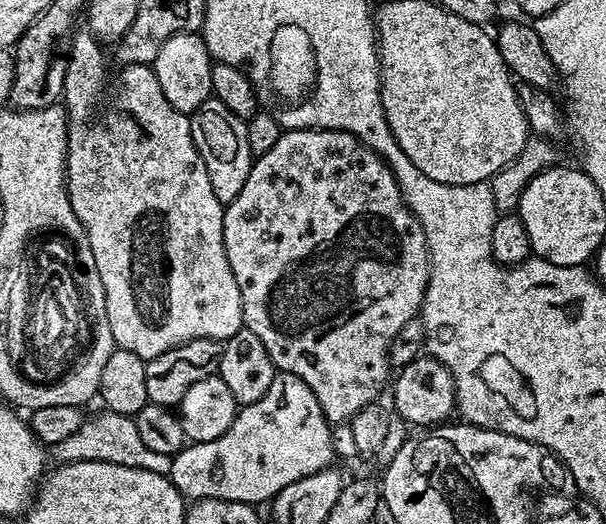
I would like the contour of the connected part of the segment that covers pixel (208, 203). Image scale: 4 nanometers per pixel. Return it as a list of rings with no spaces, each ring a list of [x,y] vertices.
[[[87,28],[80,29],[70,39],[69,49],[65,54],[67,71],[61,102],[67,112],[67,169],[65,171],[67,195],[73,204],[73,212],[77,212],[77,220],[81,220],[81,228],[85,228],[85,236],[89,236],[89,248],[93,248],[93,260],[97,260],[97,272],[101,272],[101,284],[105,288],[105,312],[109,316],[109,328],[113,328],[115,345],[120,350],[128,350],[145,360],[150,360],[189,340],[208,338],[214,342],[224,343],[238,330],[244,329],[243,305],[241,292],[237,288],[233,268],[229,268],[229,256],[225,252],[223,243],[225,206],[217,200],[217,196],[213,196],[213,184],[209,180],[205,160],[201,160],[193,144],[190,117],[177,112],[177,108],[173,108],[173,104],[165,100],[165,92],[161,92],[161,84],[157,84],[157,76],[151,66],[124,65],[123,83],[120,84],[119,95],[115,98],[115,107],[104,118],[99,118],[99,97],[103,94],[103,77],[107,74],[107,62],[103,59],[102,49],[104,50],[104,47],[99,39]]]

